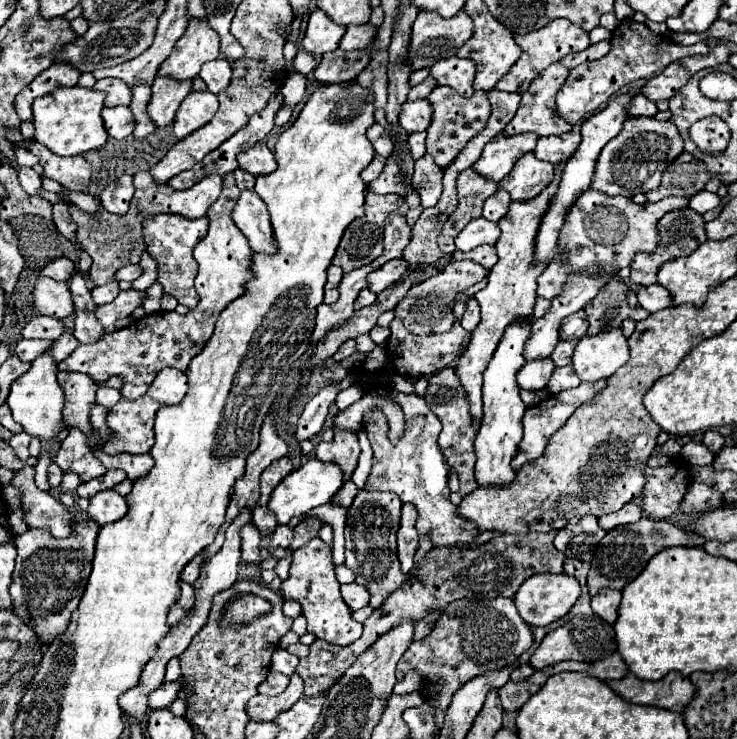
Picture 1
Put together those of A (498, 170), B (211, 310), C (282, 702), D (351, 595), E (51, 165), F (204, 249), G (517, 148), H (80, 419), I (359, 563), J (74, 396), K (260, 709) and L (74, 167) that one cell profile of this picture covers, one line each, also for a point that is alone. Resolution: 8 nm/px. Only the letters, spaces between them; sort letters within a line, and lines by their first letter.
A G
B F
C K
D
E L
H J
I

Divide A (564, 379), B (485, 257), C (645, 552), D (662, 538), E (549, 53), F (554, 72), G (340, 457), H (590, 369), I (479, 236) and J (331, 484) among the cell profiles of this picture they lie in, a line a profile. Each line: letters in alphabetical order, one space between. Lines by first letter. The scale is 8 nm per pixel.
A
B
C D
E
F
G
H
I
J

